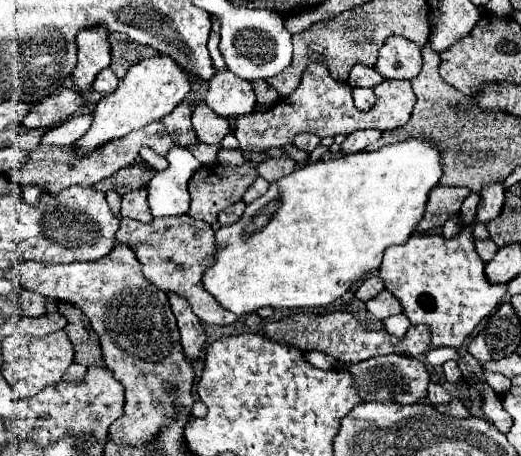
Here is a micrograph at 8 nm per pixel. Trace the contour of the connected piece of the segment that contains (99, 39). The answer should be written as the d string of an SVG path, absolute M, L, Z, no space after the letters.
M103 27L81 31L77 35L77 47L79 47L79 63L73 71L73 83L77 91L87 93L99 71L109 67L111 61L107 31Z

